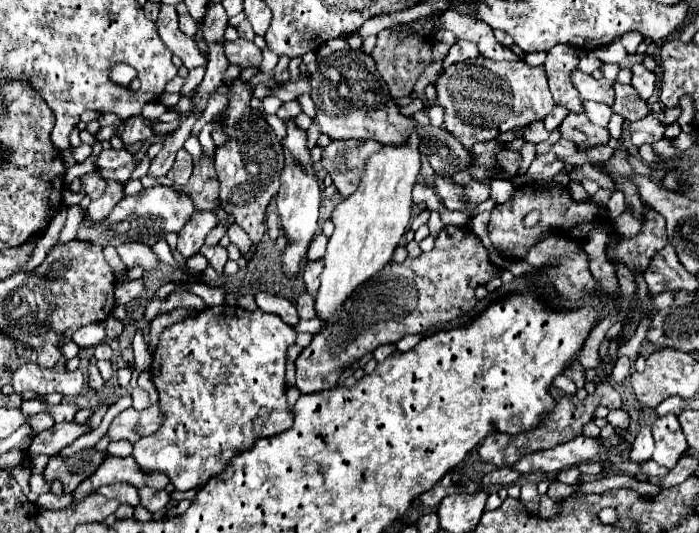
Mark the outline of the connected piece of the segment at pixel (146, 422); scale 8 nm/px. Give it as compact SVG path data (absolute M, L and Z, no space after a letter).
M158 403L146 407L144 411L136 411L134 407L122 411L110 425L108 437L110 439L126 439L130 443L136 443L142 437L148 437L156 433L162 425L162 413Z

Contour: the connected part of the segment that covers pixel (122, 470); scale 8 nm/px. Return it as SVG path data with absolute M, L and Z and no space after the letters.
M110 455L94 475L90 475L84 483L80 483L80 487L74 491L74 501L84 499L94 489L98 489L102 485L116 483L116 481L130 483L138 489L140 487L164 489L170 483L170 479L164 473L142 473L142 469L138 467L138 463L134 461L132 455L124 457L124 459L118 459L118 457Z

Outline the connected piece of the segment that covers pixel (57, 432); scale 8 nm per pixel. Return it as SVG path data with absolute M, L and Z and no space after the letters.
M74 421L70 423L56 423L52 429L38 433L32 443L30 443L30 459L34 459L40 453L46 455L56 455L60 453L64 447L72 445L80 435L90 433L90 425L78 425Z

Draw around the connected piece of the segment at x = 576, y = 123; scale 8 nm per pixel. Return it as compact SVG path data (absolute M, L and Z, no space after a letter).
M568 115L562 125L560 125L562 137L568 141L574 141L576 145L584 145L586 149L590 147L598 147L598 145L606 145L610 135L608 129L604 127L596 127L594 123L588 121L588 117L582 115Z

